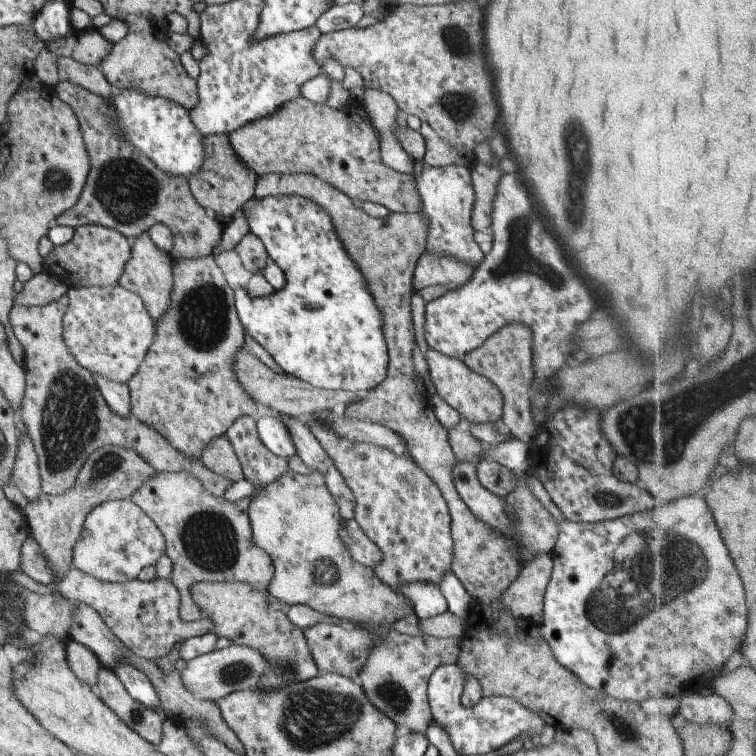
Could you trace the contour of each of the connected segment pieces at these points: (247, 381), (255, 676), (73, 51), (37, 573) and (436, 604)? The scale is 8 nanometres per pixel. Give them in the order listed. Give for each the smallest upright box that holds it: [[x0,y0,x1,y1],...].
[[234,346,364,417],[181,644,266,702],[70,27,112,66],[20,535,56,586],[404,582,448,619]]

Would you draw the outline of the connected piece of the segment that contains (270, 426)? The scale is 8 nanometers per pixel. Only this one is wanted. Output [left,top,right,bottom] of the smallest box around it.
[257,417,296,458]

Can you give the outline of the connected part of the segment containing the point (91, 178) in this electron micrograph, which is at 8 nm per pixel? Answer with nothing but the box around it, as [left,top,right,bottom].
[54,80,223,259]

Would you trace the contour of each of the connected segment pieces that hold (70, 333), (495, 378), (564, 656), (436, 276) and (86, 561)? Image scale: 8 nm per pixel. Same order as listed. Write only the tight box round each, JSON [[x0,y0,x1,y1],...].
[[62,285,156,384],[462,324,538,445],[537,496,750,704],[413,254,477,290],[72,499,166,583]]

